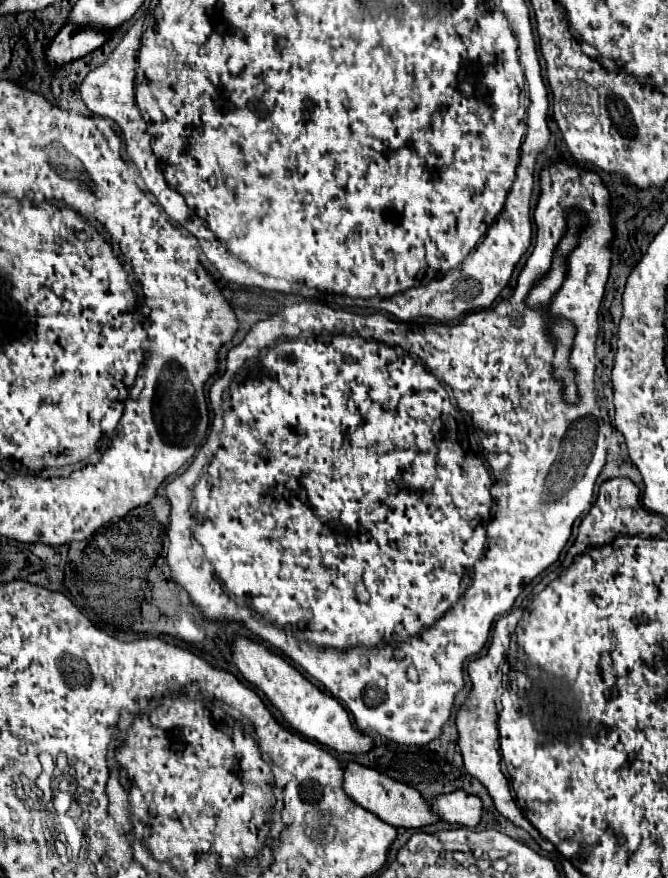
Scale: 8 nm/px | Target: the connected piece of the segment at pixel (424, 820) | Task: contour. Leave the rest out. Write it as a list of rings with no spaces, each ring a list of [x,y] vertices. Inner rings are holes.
[[[345,763],[343,765],[343,791],[349,795],[349,799],[353,799],[357,805],[361,805],[363,809],[375,813],[381,821],[393,825],[393,827],[405,827],[405,829],[421,829],[425,825],[437,823],[437,815],[431,813],[429,803],[419,795],[417,789],[399,783],[395,779],[389,779],[387,775],[359,765],[359,763]]]

